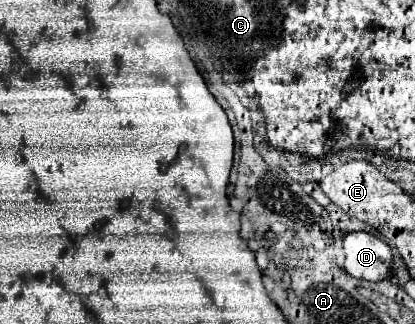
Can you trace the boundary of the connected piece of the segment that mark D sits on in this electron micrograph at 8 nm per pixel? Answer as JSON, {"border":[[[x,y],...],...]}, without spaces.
{"border":[[[351,232],[343,238],[345,270],[367,282],[381,282],[393,274],[393,254],[387,242],[369,232]]]}

